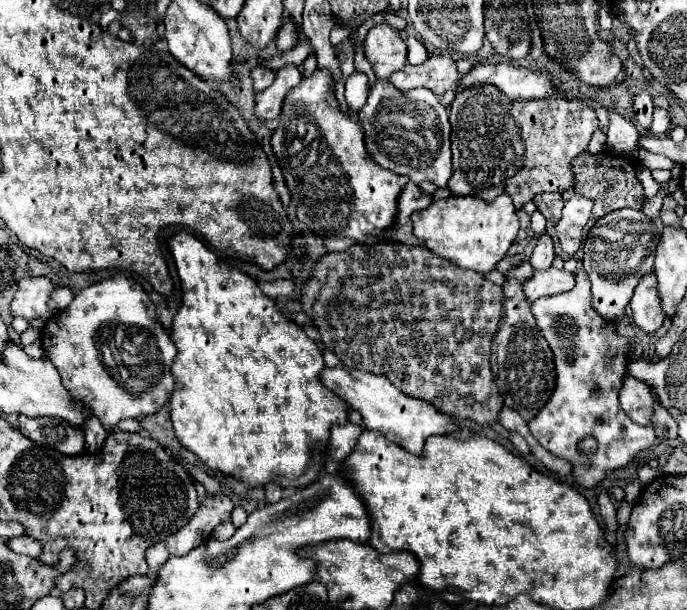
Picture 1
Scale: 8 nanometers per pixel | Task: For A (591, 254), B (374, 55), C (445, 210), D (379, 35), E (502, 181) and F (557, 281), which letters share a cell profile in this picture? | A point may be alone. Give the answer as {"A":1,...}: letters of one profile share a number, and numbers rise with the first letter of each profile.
{"A":1,"B":2,"C":3,"D":2,"E":4,"F":5}

